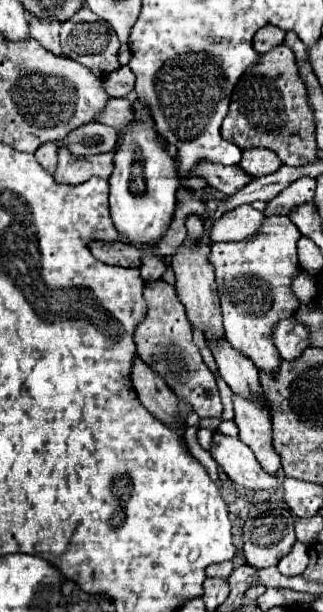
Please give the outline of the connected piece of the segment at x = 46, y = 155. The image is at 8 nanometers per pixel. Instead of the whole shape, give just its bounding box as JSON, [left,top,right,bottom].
[34,141,58,173]

